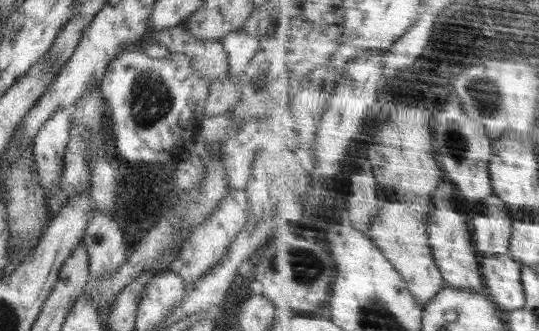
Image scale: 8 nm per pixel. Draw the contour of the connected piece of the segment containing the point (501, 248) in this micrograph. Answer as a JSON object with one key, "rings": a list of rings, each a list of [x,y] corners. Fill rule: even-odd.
{"rings":[[[496,194],[484,200],[485,215],[475,216],[473,219],[477,247],[490,255],[510,254],[515,221],[509,214],[507,203]]]}

